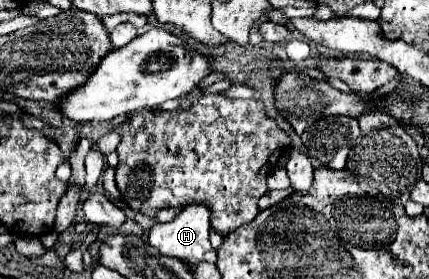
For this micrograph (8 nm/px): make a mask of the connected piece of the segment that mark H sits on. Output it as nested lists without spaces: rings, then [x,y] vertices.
[[[188,205],[184,207],[170,223],[154,223],[150,229],[150,245],[156,247],[162,255],[168,257],[178,257],[184,259],[188,263],[200,263],[200,261],[210,261],[216,263],[216,251],[212,249],[210,241],[208,241],[208,233],[210,233],[210,211],[204,205]]]

